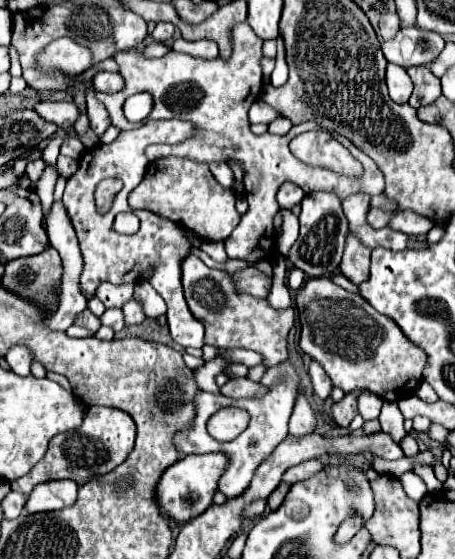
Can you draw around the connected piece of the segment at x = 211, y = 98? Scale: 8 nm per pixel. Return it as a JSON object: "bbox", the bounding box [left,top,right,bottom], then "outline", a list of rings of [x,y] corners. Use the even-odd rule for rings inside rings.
{"bbox":[99,23,383,263],"outline":[[[239,23],[233,29],[233,57],[231,59],[197,59],[187,53],[179,53],[169,49],[167,55],[161,59],[145,59],[137,51],[121,51],[115,55],[115,61],[119,63],[119,73],[125,79],[125,87],[117,93],[99,93],[99,101],[107,107],[111,121],[117,129],[135,129],[141,123],[129,123],[123,115],[123,103],[129,95],[135,93],[149,93],[153,97],[153,111],[149,113],[147,121],[155,119],[183,119],[191,121],[195,127],[195,135],[185,139],[181,145],[151,145],[147,147],[149,161],[177,155],[177,157],[189,157],[199,163],[213,163],[213,161],[241,161],[245,171],[245,197],[249,203],[249,211],[241,217],[239,225],[231,233],[229,239],[225,239],[225,251],[231,259],[243,259],[255,263],[263,255],[269,257],[269,243],[273,243],[273,237],[269,231],[273,229],[273,217],[279,211],[275,193],[283,181],[297,183],[305,193],[313,193],[317,189],[335,193],[341,201],[353,193],[365,193],[365,195],[377,195],[383,191],[383,173],[379,167],[371,161],[369,155],[359,151],[349,139],[337,135],[341,145],[345,145],[353,157],[357,157],[365,165],[365,175],[361,179],[343,179],[331,171],[325,169],[313,169],[301,163],[293,153],[289,151],[289,141],[303,133],[303,129],[319,129],[317,123],[301,123],[293,125],[289,135],[253,135],[249,129],[247,119],[247,107],[259,99],[261,87],[263,87],[263,75],[261,75],[261,51],[263,41],[253,33],[249,23]]]}

